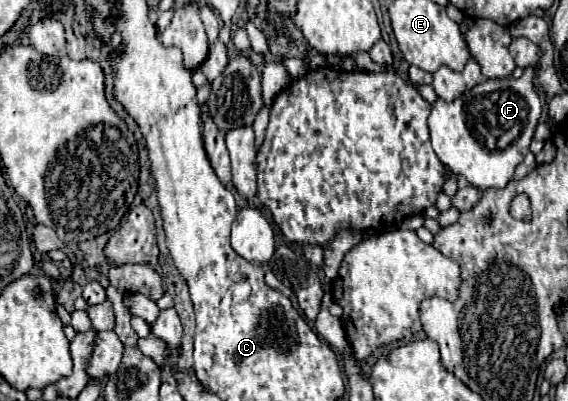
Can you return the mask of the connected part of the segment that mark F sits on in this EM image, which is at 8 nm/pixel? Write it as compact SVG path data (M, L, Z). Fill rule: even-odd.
M526 68L518 80L512 76L482 80L480 86L464 92L454 102L444 102L442 98L436 100L428 118L432 148L442 164L472 186L480 190L504 188L528 152L540 112L542 104L534 90L532 68ZM468 110L482 110L482 120L468 116Z

